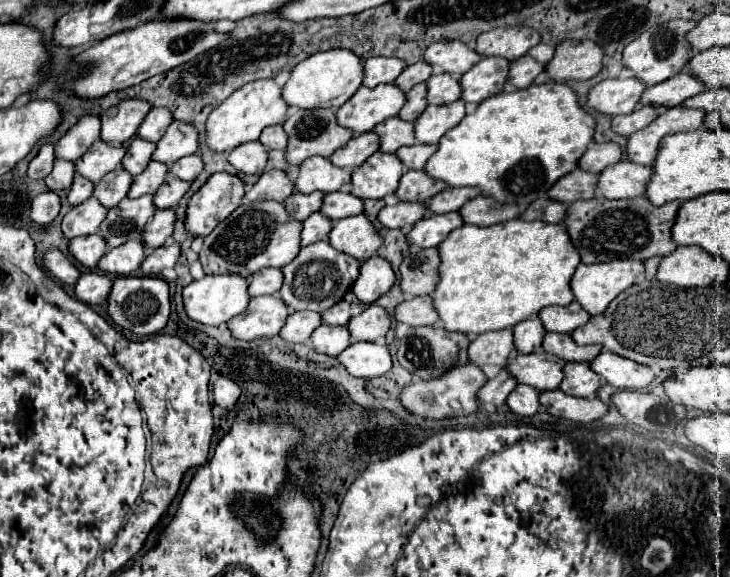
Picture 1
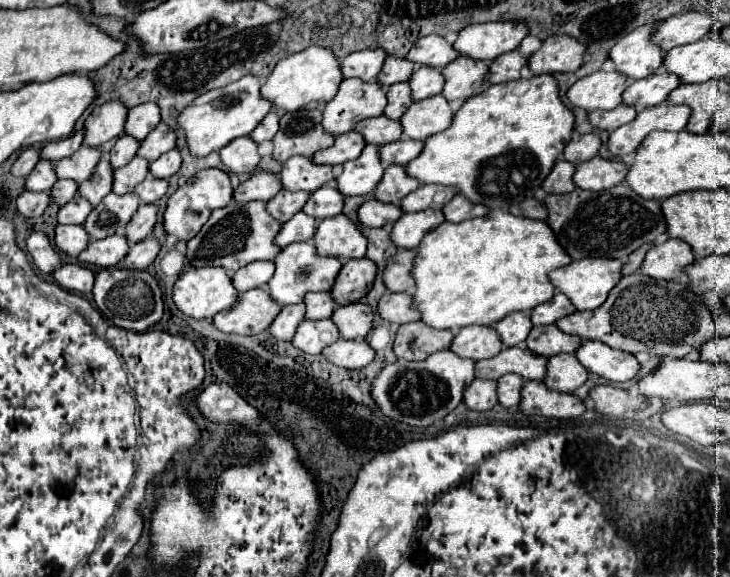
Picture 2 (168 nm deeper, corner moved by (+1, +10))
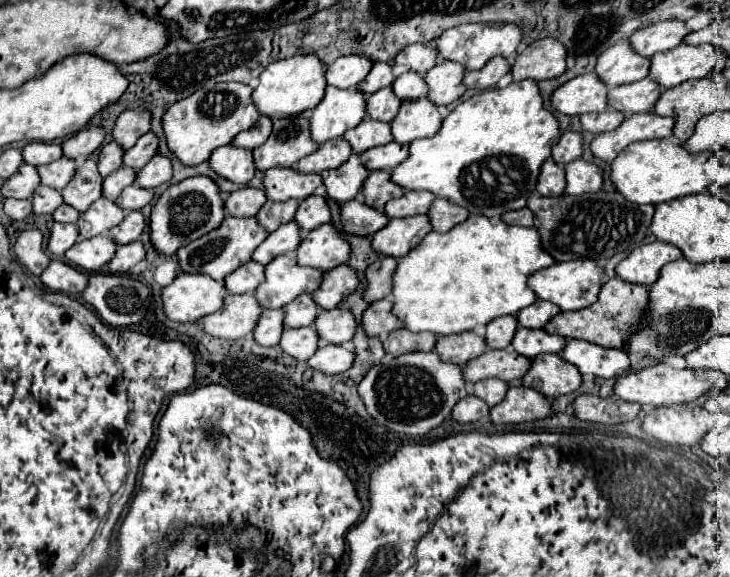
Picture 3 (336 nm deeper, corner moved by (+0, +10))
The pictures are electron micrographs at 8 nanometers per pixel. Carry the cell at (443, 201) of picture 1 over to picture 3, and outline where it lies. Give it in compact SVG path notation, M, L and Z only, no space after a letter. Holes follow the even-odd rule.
M406 191L400 199L388 201L384 213L388 213L388 217L412 217L428 213L434 199L436 195L428 191Z

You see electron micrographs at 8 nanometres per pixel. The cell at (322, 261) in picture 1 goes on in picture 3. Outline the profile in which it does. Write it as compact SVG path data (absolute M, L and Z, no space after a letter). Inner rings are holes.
M280 255L266 265L266 279L256 289L256 299L266 309L280 309L302 293L314 293L324 279L324 271L298 265L296 257Z

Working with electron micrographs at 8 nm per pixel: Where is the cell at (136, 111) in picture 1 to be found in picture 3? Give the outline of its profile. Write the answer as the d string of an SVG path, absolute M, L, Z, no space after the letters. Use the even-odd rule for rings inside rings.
M86 127L80 133L72 135L70 139L64 141L64 155L78 159L78 157L88 157L90 153L94 153L106 137L106 129L104 127Z

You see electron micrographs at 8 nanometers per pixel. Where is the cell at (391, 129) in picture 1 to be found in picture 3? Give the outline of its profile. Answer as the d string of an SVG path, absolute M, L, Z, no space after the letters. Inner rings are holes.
M366 117L358 127L348 129L344 133L344 137L346 137L346 141L350 141L354 153L364 153L364 151L368 151L372 147L386 145L386 143L390 143L394 139L392 129L390 129L388 123L374 121L370 117Z

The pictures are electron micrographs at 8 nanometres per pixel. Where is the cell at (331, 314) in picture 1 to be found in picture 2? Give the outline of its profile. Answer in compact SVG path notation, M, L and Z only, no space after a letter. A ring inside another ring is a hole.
M307 293L303 303L305 303L305 319L311 321L327 319L335 309L335 301L331 299L329 293Z

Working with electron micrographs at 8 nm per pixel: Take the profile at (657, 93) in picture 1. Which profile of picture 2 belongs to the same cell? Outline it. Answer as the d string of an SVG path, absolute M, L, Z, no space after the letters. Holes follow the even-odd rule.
M655 73L645 79L629 83L629 87L623 91L623 103L633 107L655 107L667 99L667 95L681 85L679 77L671 73Z

